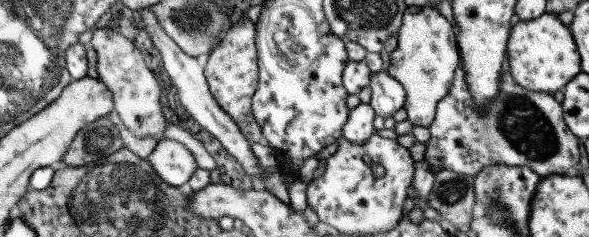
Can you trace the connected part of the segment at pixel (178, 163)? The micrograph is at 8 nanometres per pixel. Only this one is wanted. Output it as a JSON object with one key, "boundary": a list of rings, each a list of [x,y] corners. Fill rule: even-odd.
{"boundary":[[[165,138],[155,144],[146,159],[155,174],[159,175],[159,179],[163,179],[164,183],[172,187],[185,184],[198,167],[187,147]]]}

